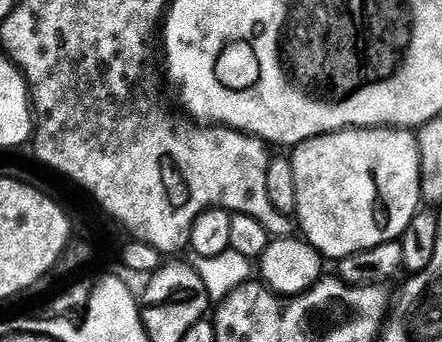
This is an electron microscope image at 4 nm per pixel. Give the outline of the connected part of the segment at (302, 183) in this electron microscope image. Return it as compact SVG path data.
M344 128L341 132L327 132L324 136L315 136L309 140L303 140L291 149L290 159L294 166L294 190L298 190L298 206L294 213L298 221L298 228L302 231L303 239L308 241L310 247L315 248L321 257L338 262L350 254L358 254L362 250L370 250L374 246L382 246L382 242L399 240L400 235L410 226L416 213L421 211L420 199L420 155L418 154L418 142L416 132L406 128Z

